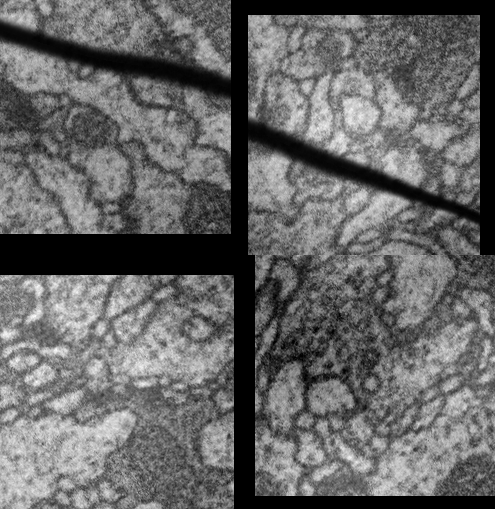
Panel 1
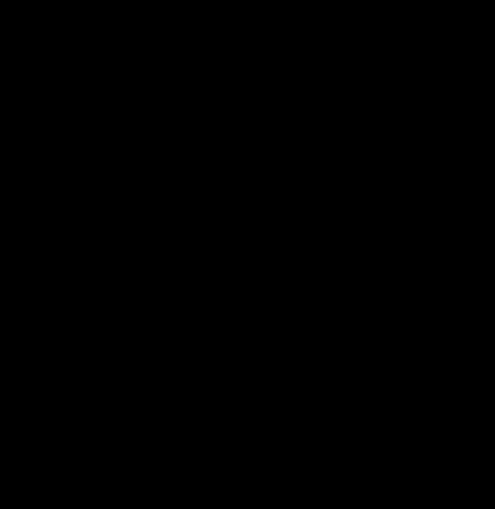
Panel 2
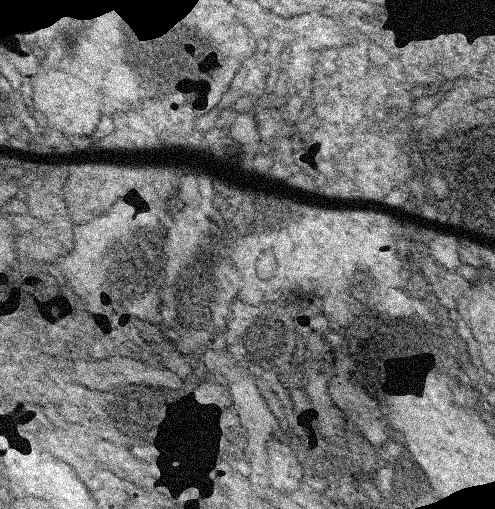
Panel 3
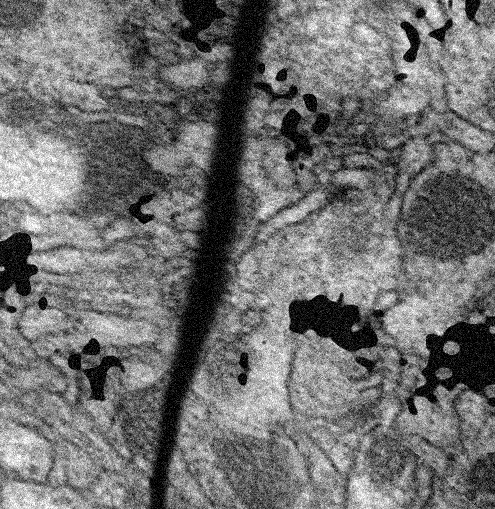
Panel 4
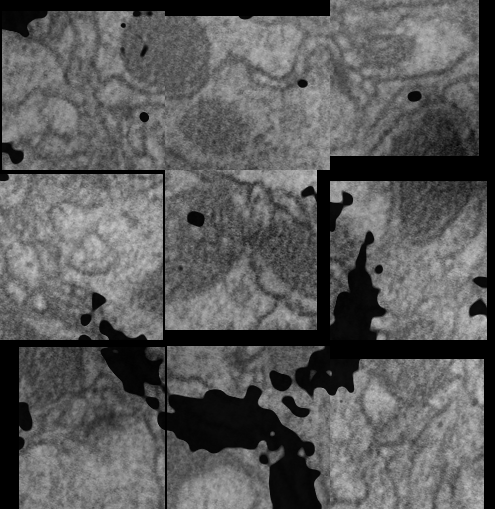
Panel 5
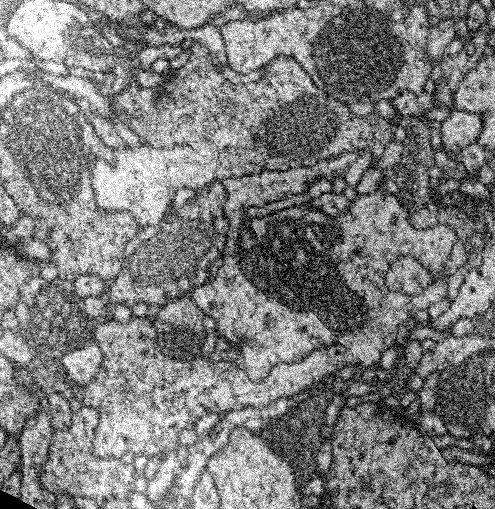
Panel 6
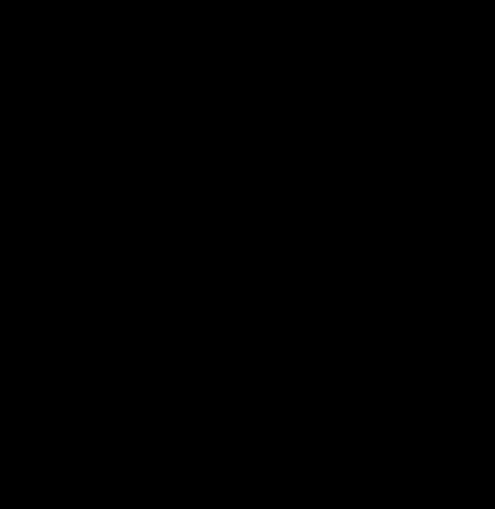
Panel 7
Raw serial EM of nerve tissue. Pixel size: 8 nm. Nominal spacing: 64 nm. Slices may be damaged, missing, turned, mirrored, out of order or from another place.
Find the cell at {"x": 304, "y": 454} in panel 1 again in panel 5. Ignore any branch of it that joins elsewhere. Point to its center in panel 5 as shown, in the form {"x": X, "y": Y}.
{"x": 111, "y": 93}

